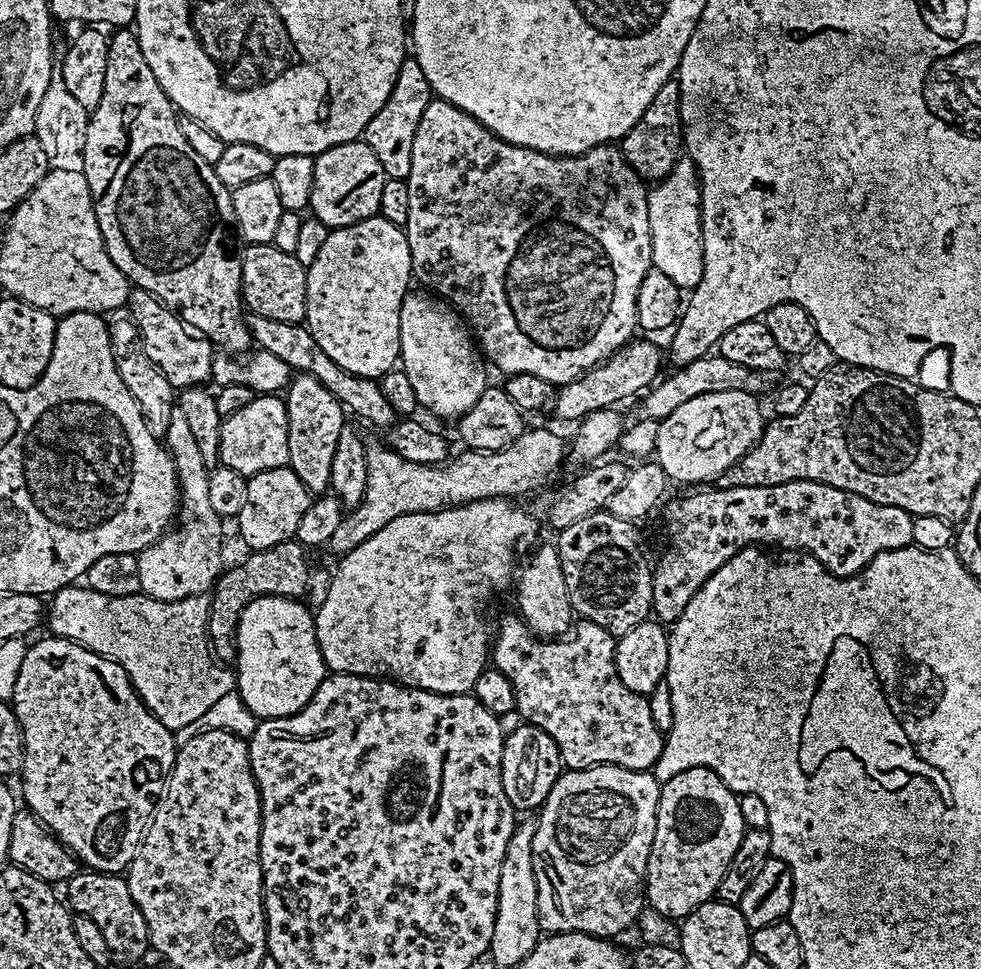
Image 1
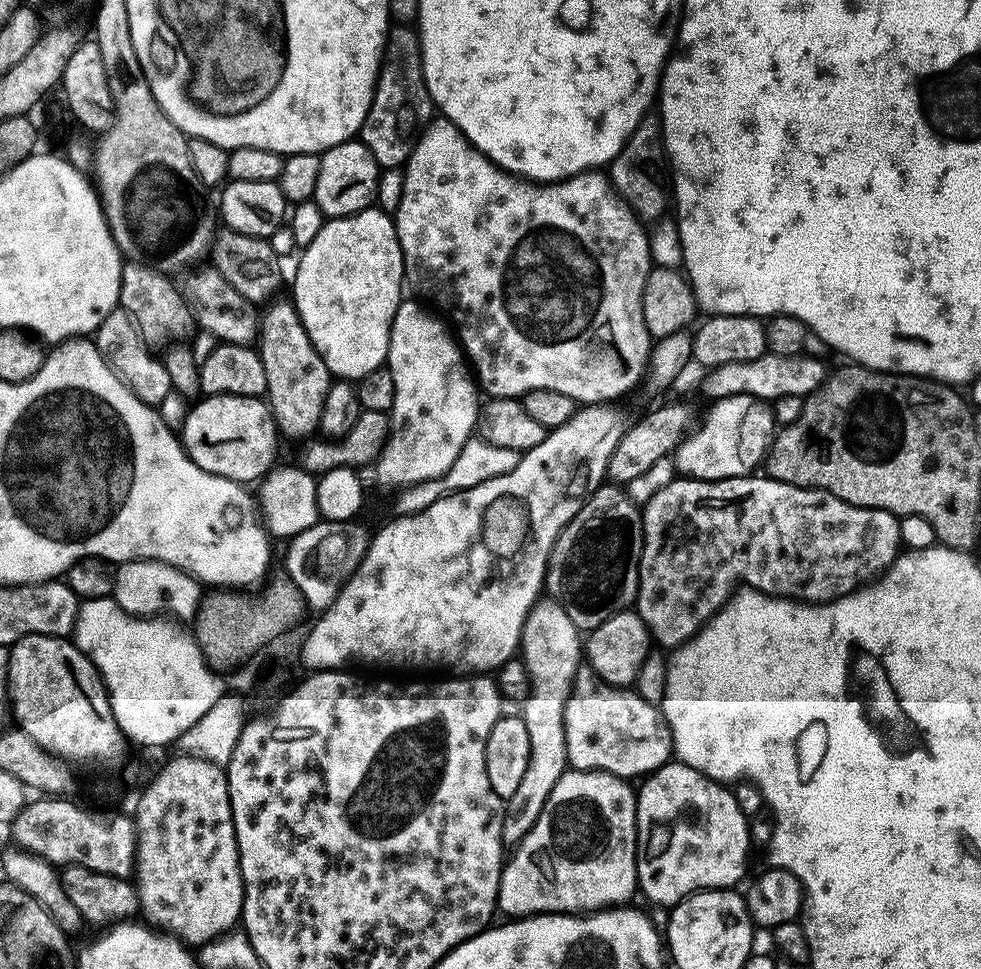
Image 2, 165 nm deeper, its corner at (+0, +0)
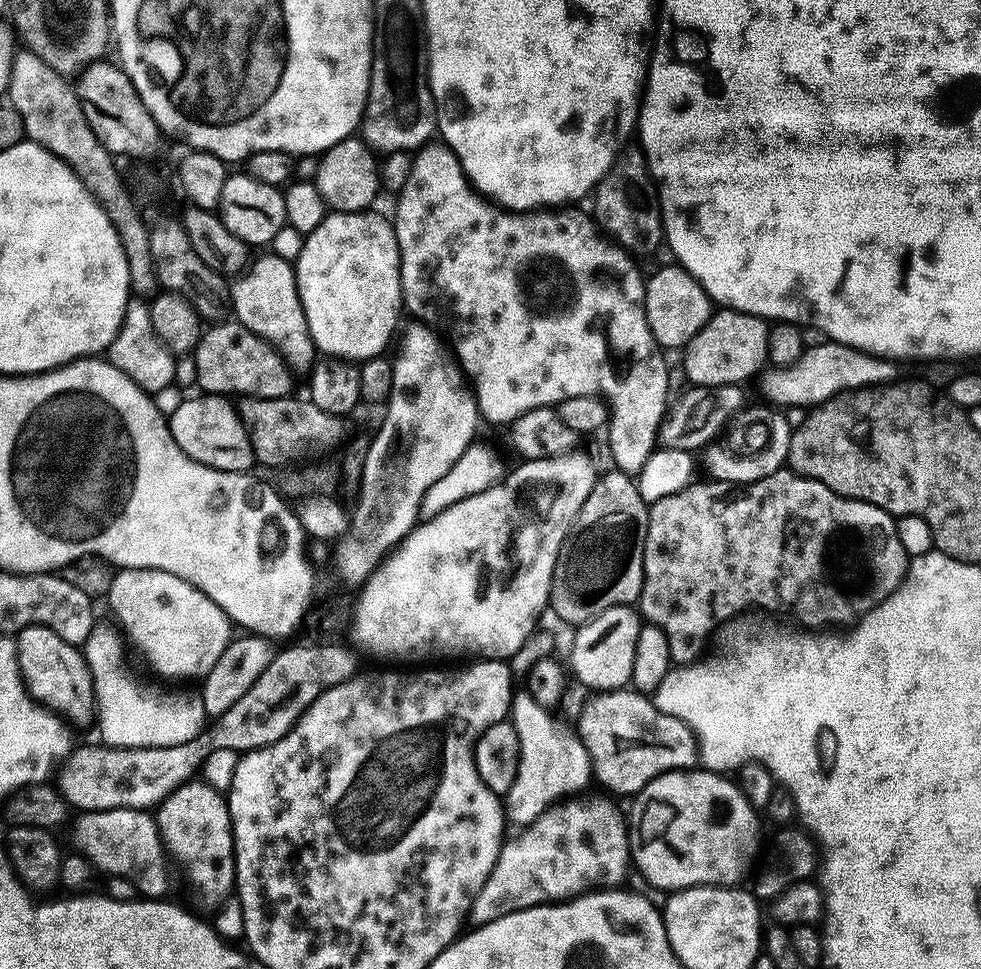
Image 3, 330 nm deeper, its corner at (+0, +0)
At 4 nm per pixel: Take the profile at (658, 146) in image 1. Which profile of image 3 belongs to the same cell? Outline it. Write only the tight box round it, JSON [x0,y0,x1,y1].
[591,146,662,257]

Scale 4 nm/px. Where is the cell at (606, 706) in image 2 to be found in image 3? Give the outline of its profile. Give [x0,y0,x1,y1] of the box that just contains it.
[578,690,698,797]

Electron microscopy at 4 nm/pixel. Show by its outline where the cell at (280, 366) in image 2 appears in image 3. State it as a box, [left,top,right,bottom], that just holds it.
[231,254,318,365]

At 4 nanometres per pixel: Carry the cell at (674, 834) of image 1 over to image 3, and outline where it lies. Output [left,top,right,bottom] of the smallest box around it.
[627,770,760,890]

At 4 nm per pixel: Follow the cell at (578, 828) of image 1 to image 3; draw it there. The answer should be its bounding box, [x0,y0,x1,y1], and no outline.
[470,800,630,925]

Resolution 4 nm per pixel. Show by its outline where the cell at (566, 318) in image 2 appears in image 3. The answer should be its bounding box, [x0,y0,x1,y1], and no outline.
[394,142,669,432]

